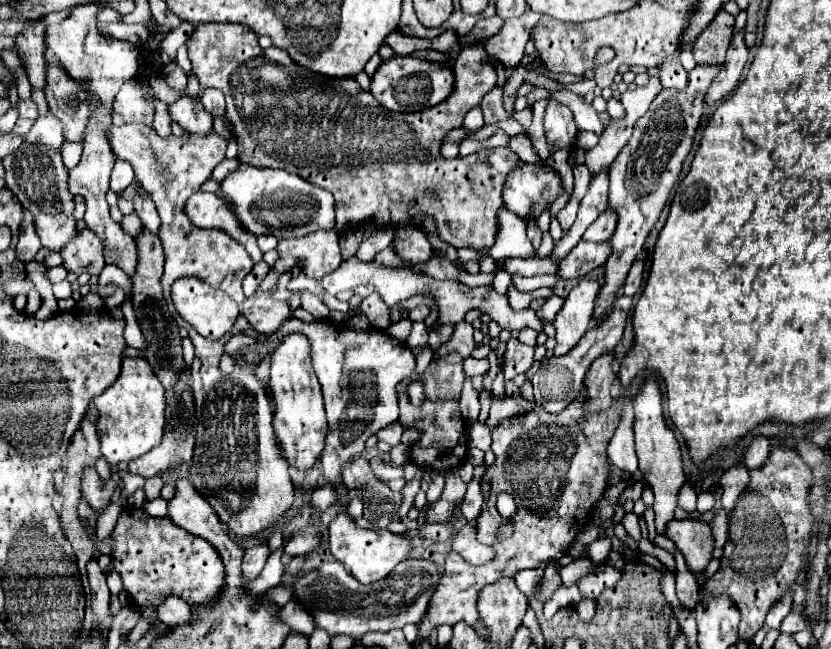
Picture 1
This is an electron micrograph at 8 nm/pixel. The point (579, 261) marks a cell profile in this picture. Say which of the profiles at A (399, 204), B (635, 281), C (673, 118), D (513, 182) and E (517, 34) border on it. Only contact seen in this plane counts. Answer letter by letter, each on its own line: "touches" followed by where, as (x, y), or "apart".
A: apart
B: apart
C: touches (609, 255)
D: apart
E: apart

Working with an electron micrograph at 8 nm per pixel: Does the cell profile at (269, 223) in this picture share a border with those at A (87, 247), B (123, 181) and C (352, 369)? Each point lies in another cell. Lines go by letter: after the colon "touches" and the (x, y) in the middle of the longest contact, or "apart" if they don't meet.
A: apart
B: apart
C: apart

